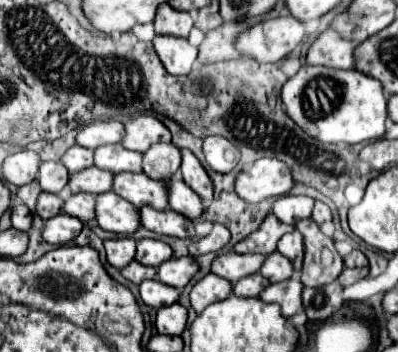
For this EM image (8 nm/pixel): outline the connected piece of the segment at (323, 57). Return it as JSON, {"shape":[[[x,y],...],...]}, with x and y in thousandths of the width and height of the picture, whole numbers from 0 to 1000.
{"shape":[[[817,85],[776,136],[771,176],[776,182],[812,182],[832,193],[892,193],[892,136],[902,125],[887,114],[862,114],[837,85]]]}

